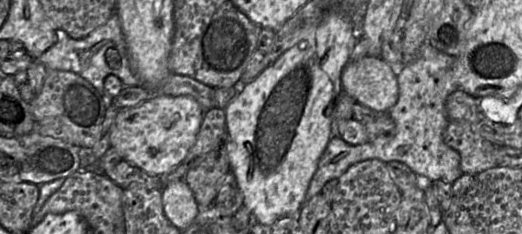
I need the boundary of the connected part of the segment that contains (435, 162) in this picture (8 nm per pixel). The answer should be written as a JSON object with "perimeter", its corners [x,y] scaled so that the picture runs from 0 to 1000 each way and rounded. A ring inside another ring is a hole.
{"perimeter":[[[818,171],[799,239],[762,321],[762,432],[743,470],[757,521],[755,581],[726,581],[697,615],[670,620],[649,581],[636,577],[594,774],[584,863],[613,829],[628,774],[648,769],[670,709],[707,679],[776,697],[803,761],[820,761],[824,774],[843,765],[868,786],[881,761],[887,744],[881,658],[851,603],[851,564],[862,521],[854,483],[854,423],[879,380],[870,316],[872,256],[872,244],[835,209]]]}

